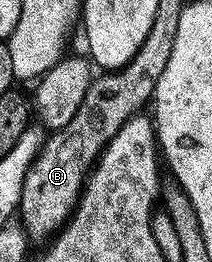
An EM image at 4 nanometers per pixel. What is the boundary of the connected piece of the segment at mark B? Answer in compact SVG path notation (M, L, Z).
M157 16L149 30L149 38L141 42L141 50L123 68L104 71L91 81L89 90L85 90L85 99L81 102L73 122L69 126L54 129L44 139L42 148L29 166L23 179L23 189L17 209L18 219L26 239L47 242L66 224L75 211L75 203L83 193L83 183L95 166L95 161L103 152L104 146L125 126L131 116L140 111L143 103L150 101L155 87L165 71L165 62L169 62L169 53L173 50L173 34L177 32L177 18Z

